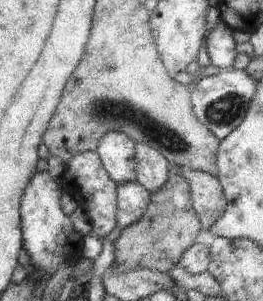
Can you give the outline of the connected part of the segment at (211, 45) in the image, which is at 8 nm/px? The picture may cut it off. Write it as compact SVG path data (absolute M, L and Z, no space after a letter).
M223 22L206 33L206 53L212 60L211 65L226 71L233 69L237 56L235 38L235 31Z

